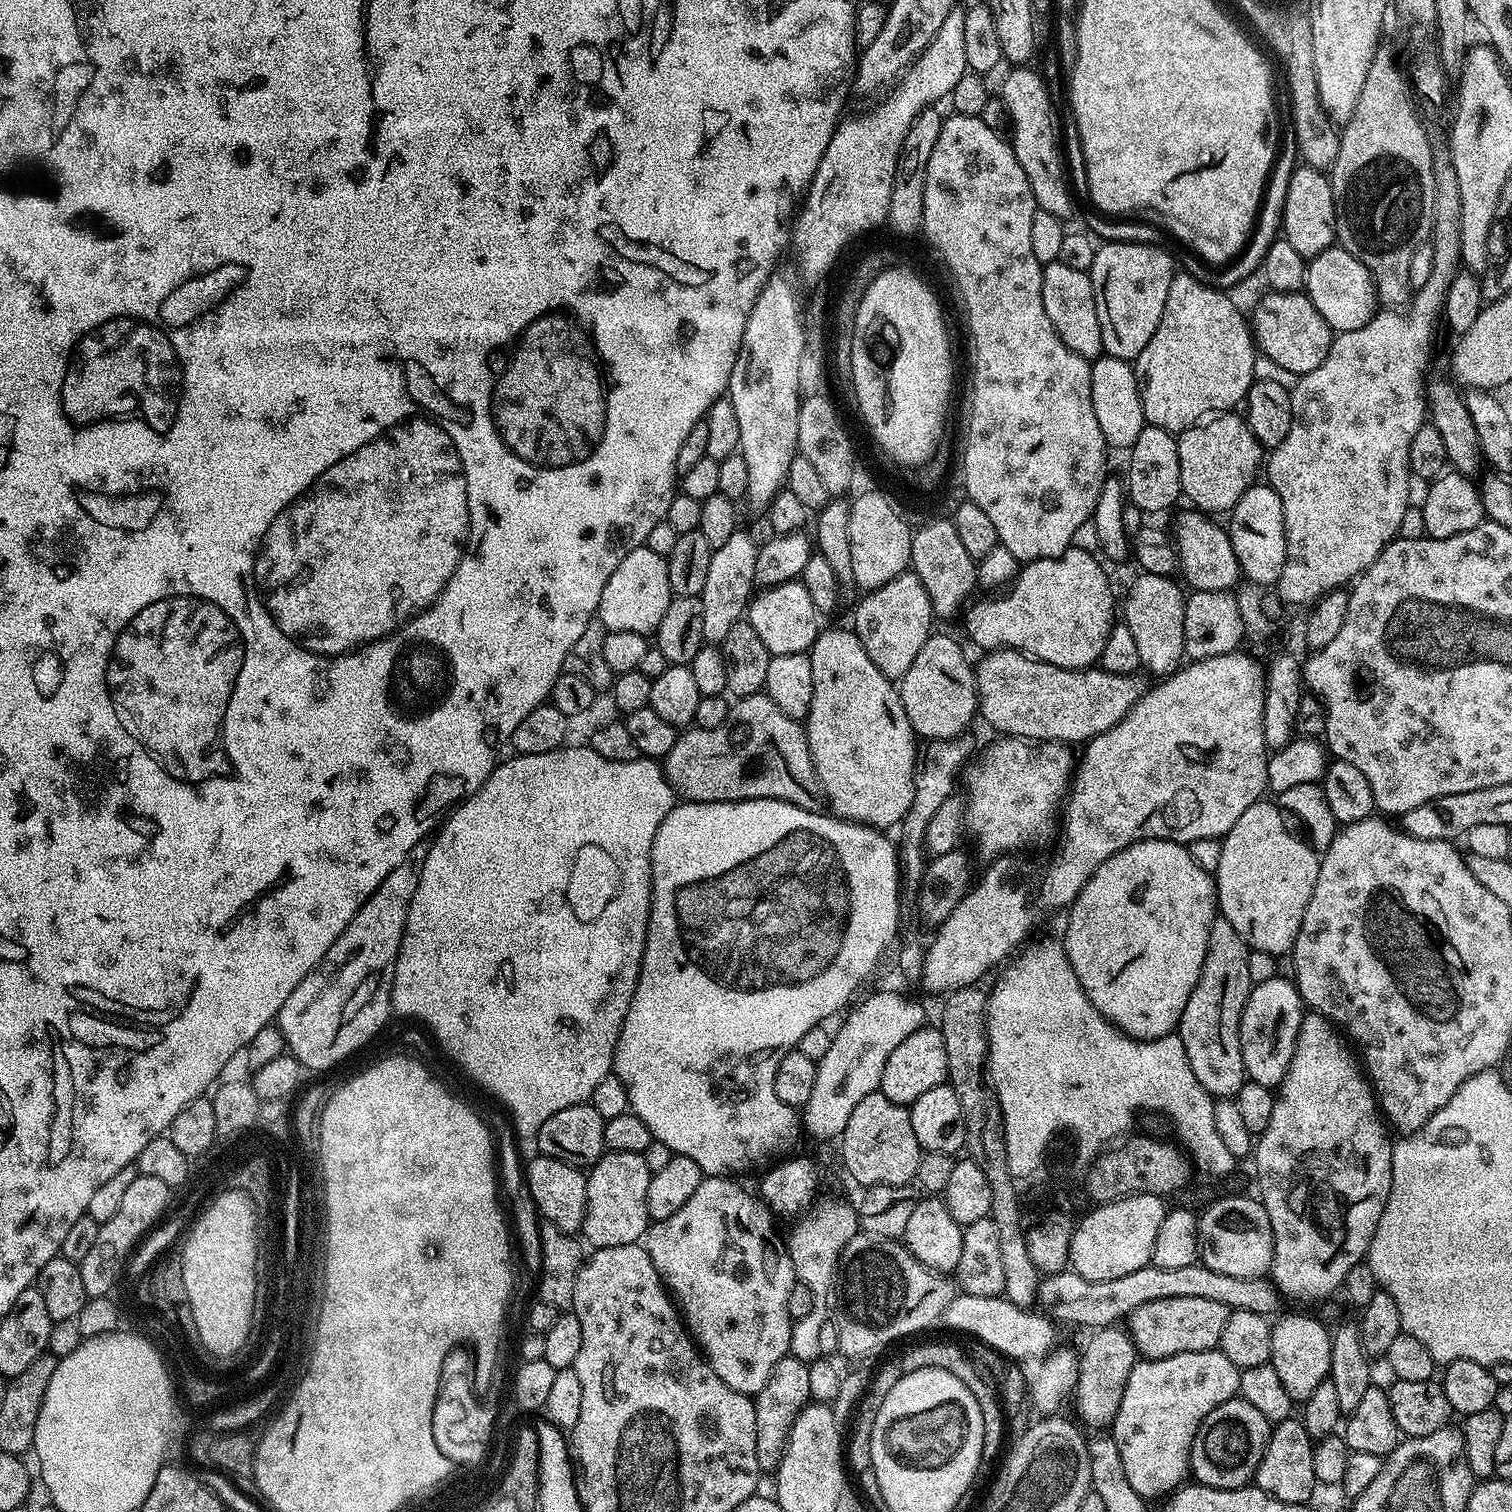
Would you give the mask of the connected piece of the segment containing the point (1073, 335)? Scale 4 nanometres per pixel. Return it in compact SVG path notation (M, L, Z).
M1061 264L1043 265L1042 274L1042 306L1046 306L1046 314L1050 322L1062 338L1062 342L1074 354L1078 354L1089 362L1097 359L1104 352L1102 342L1102 326L1098 326L1098 306L1094 302L1094 286L1092 277L1082 270L1074 270Z

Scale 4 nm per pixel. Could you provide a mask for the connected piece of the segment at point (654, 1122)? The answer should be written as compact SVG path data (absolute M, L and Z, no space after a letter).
M758 798L758 799L757 799L757 800L733 800L733 801L731 801L731 800L719 800L719 801L718 801L718 802L710 802L710 803L709 803L709 804L694 804L694 803L691 803L691 802L680 802L680 803L677 803L677 804L676 804L676 805L675 805L675 806L673 806L673 808L672 808L672 809L671 809L671 810L670 810L670 814L666 814L666 818L665 818L665 819L664 819L664 821L663 821L663 822L662 822L662 826L658 826L658 834L654 834L654 846L653 846L653 847L652 847L652 905L651 905L651 906L650 906L650 914L649 914L649 915L648 915L648 933L647 933L647 934L646 934L646 946L645 946L645 947L644 947L644 957L643 957L643 958L642 958L642 966L641 966L641 967L640 967L640 973L639 973L639 974L638 974L638 982L637 982L637 983L636 983L636 989L635 989L635 990L634 990L634 998L630 998L630 1010L626 1010L626 1018L625 1018L625 1019L624 1019L624 1021L623 1021L623 1022L622 1022L622 1030L621 1030L621 1031L620 1031L620 1033L619 1033L619 1034L618 1034L618 1042L617 1042L617 1043L616 1043L616 1049L615 1049L615 1050L614 1050L614 1058L613 1058L613 1059L612 1059L612 1072L613 1072L613 1073L614 1073L614 1074L615 1074L615 1076L617 1076L617 1077L618 1077L618 1078L622 1078L622 1086L626 1086L626 1094L627 1094L627 1095L628 1095L628 1107L629 1107L629 1109L630 1109L630 1111L632 1111L632 1112L633 1112L633 1113L634 1113L634 1115L636 1115L636 1116L637 1116L637 1117L638 1117L638 1118L642 1118L642 1122L646 1122L646 1126L647 1126L647 1127L648 1127L648 1129L649 1129L649 1130L651 1130L651 1131L652 1131L652 1139L654 1139L654 1140L657 1140L657 1141L658 1141L658 1142L666 1142L666 1146L670 1146L670 1150L671 1150L671 1151L672 1151L672 1152L673 1152L673 1154L675 1154L675 1155L678 1155L678 1156L685 1156L685 1157L686 1157L686 1158L691 1158L691 1159L692 1159L692 1160L693 1160L693 1162L698 1162L698 1166L699 1166L699 1167L700 1167L700 1168L701 1168L701 1169L702 1169L702 1171L704 1171L704 1174L705 1174L705 1177L710 1177L710 1176L726 1176L726 1177L731 1177L731 1176L732 1176L732 1175L733 1175L733 1174L740 1174L740 1173L736 1173L736 1172L752 1172L752 1171L754 1171L754 1170L755 1170L755 1168L762 1168L762 1169L761 1169L761 1170L764 1170L764 1169L767 1169L767 1168L768 1168L768 1167L769 1167L769 1166L772 1166L772 1165L775 1165L775 1164L776 1164L776 1163L777 1163L777 1162L780 1162L780 1161L783 1161L783 1160L784 1160L784 1159L785 1159L785 1157L787 1157L787 1156L788 1156L788 1155L789 1155L789 1153L787 1153L787 1152L788 1152L788 1151L790 1151L790 1150L791 1150L791 1148L792 1148L792 1147L794 1147L794 1146L795 1146L795 1144L796 1144L796 1143L798 1143L798 1142L799 1142L799 1140L800 1140L800 1136L801 1136L801 1137L802 1137L802 1120L801 1120L801 1117L800 1117L800 1116L799 1116L799 1115L798 1115L798 1112L797 1112L797 1109L795 1109L795 1108L791 1108L791 1107L790 1107L790 1106L786 1106L786 1102L782 1102L782 1098L778 1098L778 1094L777 1094L777 1092L775 1092L775 1091L774 1091L774 1074L775 1074L775 1073L776 1073L776 1071L777 1071L777 1070L778 1070L778 1062L782 1062L782 1058L786 1058L786 1054L787 1054L787 1053L788 1053L788 1052L790 1052L790 1051L793 1051L793 1049L795 1049L795 1048L796 1048L796 1047L797 1047L797 1045L799 1045L799 1042L800 1042L800 1039L801 1039L801 1038L802 1038L802 1034L806 1034L806 1030L810 1030L810 1029L811 1029L811 1028L814 1028L814 1027L817 1027L817 1026L820 1026L820 1025L823 1025L823 1024L824 1024L824 1023L825 1023L825 1021L824 1021L824 1019L826 1019L826 1018L827 1018L827 1016L832 1016L832 1015L834 1015L834 1014L835 1014L835 1012L840 1012L840 1011L841 1011L841 1012L840 1012L840 1013L843 1013L843 1012L844 1012L844 1011L845 1011L845 1009L847 1009L847 1008L848 1008L848 1007L849 1007L849 1004L848 1004L848 999L850 999L850 998L851 998L851 996L852 996L852 995L854 995L854 994L855 994L855 992L856 992L856 991L858 991L858 990L859 990L859 988L860 988L860 983L862 983L862 982L863 982L863 980L864 980L864 979L866 979L866 978L867 978L867 976L868 976L868 975L870 975L870 974L871 974L871 972L872 972L872 971L874 971L874 970L875 970L875 968L876 968L876 963L878 963L878 962L879 962L879 960L880 960L880 955L882 955L882 954L883 954L883 952L884 952L884 951L886 951L886 950L887 950L887 948L888 948L888 947L890 947L890 946L891 946L891 944L892 944L892 939L894 939L894 938L895 938L895 936L896 936L896 927L898 927L898 926L899 926L899 925L900 925L900 926L901 926L901 924L902 924L902 919L901 919L901 918L900 918L900 916L899 916L899 884L900 884L900 874L899 874L899 871L898 871L898 867L897 867L897 845L896 845L896 844L895 844L895 843L893 843L893 841L892 841L892 840L891 840L891 842L890 842L890 841L888 841L888 840L887 840L887 838L886 838L886 837L884 837L884 836L887 836L887 835L885 835L885 833L884 833L884 832L883 832L883 831L880 831L880 830L877 830L877 829L874 829L874 828L870 828L870 827L868 827L868 825L866 825L866 824L853 824L853 823L852 823L852 821L851 821L851 820L842 820L842 819L840 819L840 817L839 817L839 816L833 816L833 815L831 815L831 814L825 814L825 816L823 816L823 814L822 814L822 813L823 813L823 811L820 811L820 810L817 810L817 811L815 811L815 812L811 812L811 811L810 811L810 810L806 810L806 809L805 809L805 808L799 808L799 807L798 807L798 806L794 806L794 805L793 805L793 804L791 804L791 803L790 803L790 802L786 802L786 801L785 801L785 800L771 800L771 799L770 799L770 798Z

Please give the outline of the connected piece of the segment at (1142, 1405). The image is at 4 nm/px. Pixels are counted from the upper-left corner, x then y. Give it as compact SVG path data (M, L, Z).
M1218 1350L1211 1352L1183 1352L1182 1354L1174 1354L1165 1360L1137 1359L1134 1370L1130 1370L1130 1378L1126 1382L1126 1390L1122 1394L1122 1402L1118 1406L1118 1414L1111 1422L1110 1435L1116 1441L1118 1454L1122 1454L1122 1467L1126 1469L1126 1479L1130 1481L1130 1486L1134 1486L1134 1490L1138 1490L1140 1496L1153 1498L1152 1496L1165 1495L1164 1497L1167 1497L1169 1494L1175 1493L1189 1479L1194 1438L1198 1434L1198 1430L1202 1426L1206 1414L1210 1414L1210 1410L1222 1406L1222 1402L1233 1399L1239 1393L1240 1374L1241 1369L1236 1368L1234 1362L1230 1362L1230 1358L1226 1358L1226 1354L1222 1354Z

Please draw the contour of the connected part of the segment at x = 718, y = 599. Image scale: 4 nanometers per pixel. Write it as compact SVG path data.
M737 530L730 534L727 542L714 549L710 558L710 571L706 574L706 586L699 594L702 602L702 634L705 645L723 645L726 634L730 634L730 626L737 624L747 613L754 595L754 562L757 547L757 541L752 541L744 530Z

